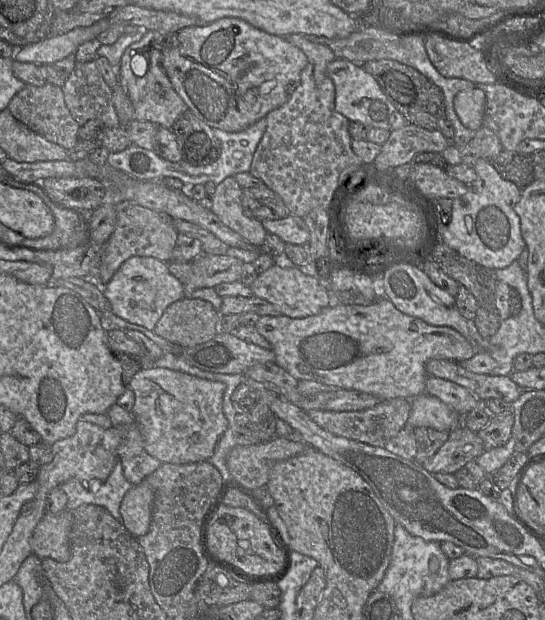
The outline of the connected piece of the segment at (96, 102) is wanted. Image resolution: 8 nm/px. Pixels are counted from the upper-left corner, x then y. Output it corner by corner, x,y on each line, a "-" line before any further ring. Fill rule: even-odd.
95,61
77,62
62,89
66,106
80,126
93,119
99,120
104,128
121,124
113,104
113,89
105,82

